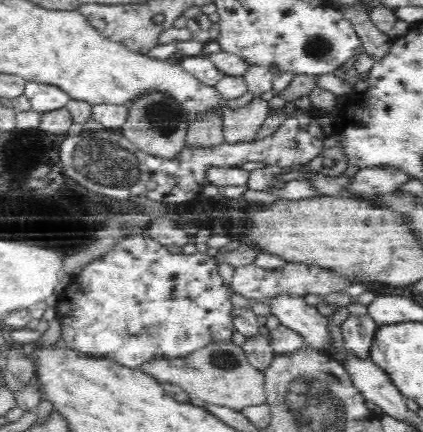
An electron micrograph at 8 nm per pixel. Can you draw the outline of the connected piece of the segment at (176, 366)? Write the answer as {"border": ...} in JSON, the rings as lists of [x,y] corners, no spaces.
{"border":[[[214,339],[207,346],[176,359],[152,358],[140,364],[139,369],[158,381],[179,384],[191,397],[213,402],[241,411],[249,406],[267,403],[265,371],[257,369],[247,358],[242,346],[232,339]]]}

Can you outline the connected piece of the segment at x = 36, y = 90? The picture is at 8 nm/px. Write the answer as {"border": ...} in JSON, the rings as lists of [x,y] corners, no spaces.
{"border":[[[27,81],[23,92],[31,102],[32,110],[37,112],[62,108],[71,96],[56,84]]]}

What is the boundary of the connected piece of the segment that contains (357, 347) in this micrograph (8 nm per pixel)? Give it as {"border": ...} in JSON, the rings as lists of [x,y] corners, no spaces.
{"border":[[[348,312],[346,318],[340,322],[342,340],[346,349],[358,354],[361,358],[369,356],[372,335],[377,322],[367,314],[352,314]]]}

